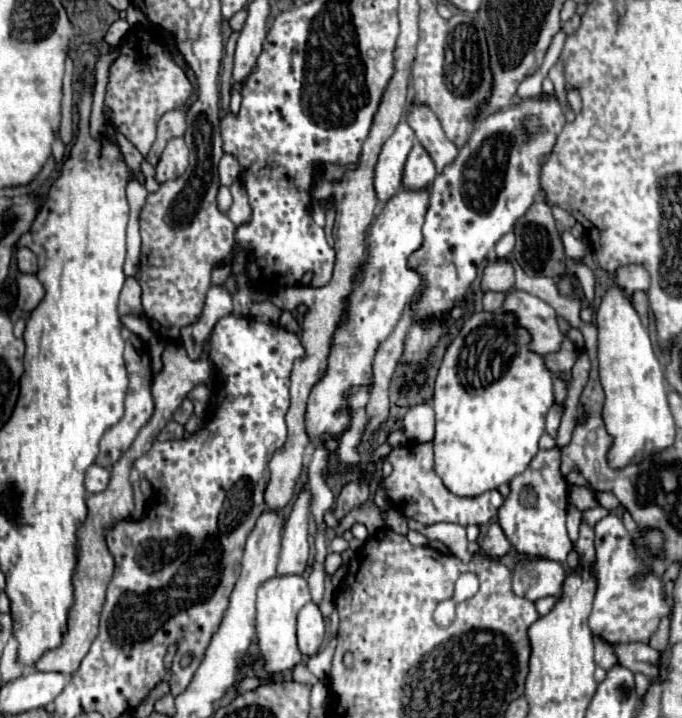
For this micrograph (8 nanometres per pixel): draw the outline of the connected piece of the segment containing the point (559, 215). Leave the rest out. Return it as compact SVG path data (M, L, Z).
M553 208L553 216L555 216L555 220L557 220L565 230L569 230L569 228L575 224L575 218L573 218L569 212L561 210L561 208Z

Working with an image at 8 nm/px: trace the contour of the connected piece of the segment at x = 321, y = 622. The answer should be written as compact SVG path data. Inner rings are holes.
M309 602L297 616L297 646L301 654L313 656L319 652L319 646L325 638L327 620L321 616L319 606Z

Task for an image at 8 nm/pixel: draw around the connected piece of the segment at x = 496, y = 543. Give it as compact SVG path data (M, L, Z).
M493 522L487 530L487 536L483 538L481 550L489 556L489 558L501 558L511 550L511 542L507 540L507 536L503 534L501 526L497 522Z

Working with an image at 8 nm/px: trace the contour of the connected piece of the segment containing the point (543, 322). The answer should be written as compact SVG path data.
M509 290L503 310L515 312L515 316L519 316L519 324L523 324L531 332L533 352L545 356L561 348L565 334L559 330L557 312L547 302L523 290Z

